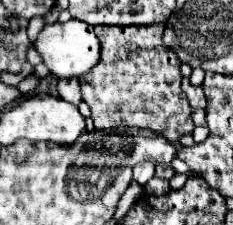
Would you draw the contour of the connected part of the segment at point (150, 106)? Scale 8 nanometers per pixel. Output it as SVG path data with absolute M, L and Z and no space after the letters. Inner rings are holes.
M96 25L94 33L98 35L102 55L100 63L80 79L80 89L82 99L92 111L96 129L108 131L120 125L148 127L158 135L170 129L170 141L192 135L192 107L180 89L180 59L162 43L164 25Z

